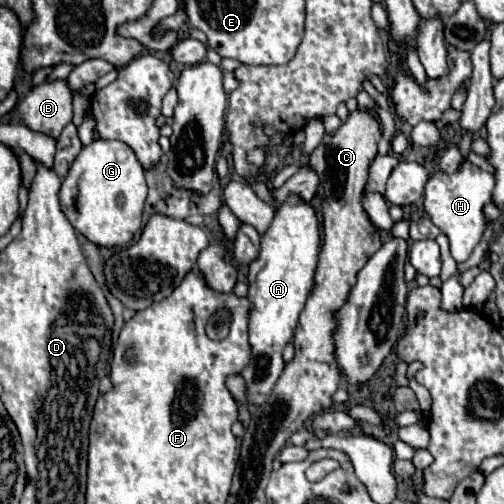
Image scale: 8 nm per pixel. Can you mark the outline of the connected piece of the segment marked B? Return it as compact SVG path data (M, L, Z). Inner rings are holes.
M50 80L50 82L42 82L38 86L34 86L28 96L20 102L20 116L24 120L24 124L36 132L48 134L58 138L62 128L72 122L72 88L68 86L66 80Z

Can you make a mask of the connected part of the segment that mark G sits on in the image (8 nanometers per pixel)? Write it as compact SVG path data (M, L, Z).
M92 140L90 146L84 146L82 152L76 156L68 176L62 182L62 188L58 192L60 198L60 208L68 222L78 230L82 236L86 236L92 244L96 246L126 246L134 234L142 228L142 208L146 200L146 180L144 180L144 168L136 160L132 148L128 144L118 142L118 140Z

